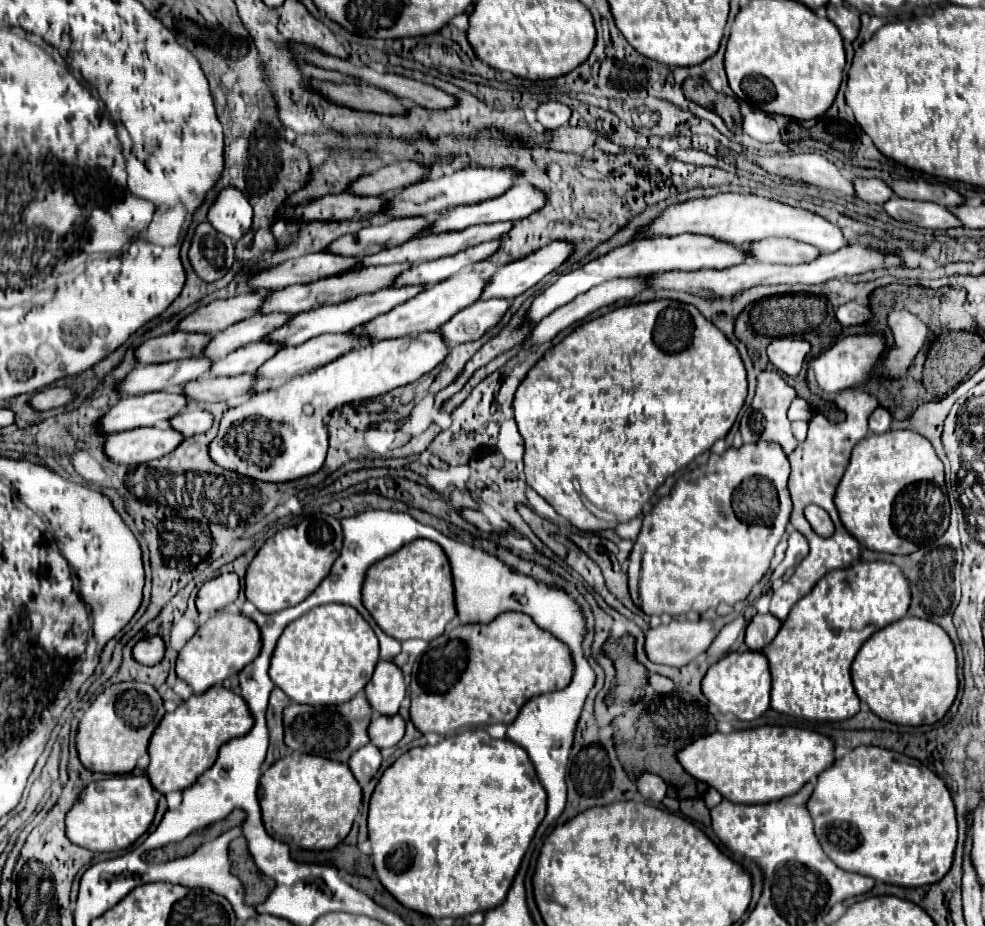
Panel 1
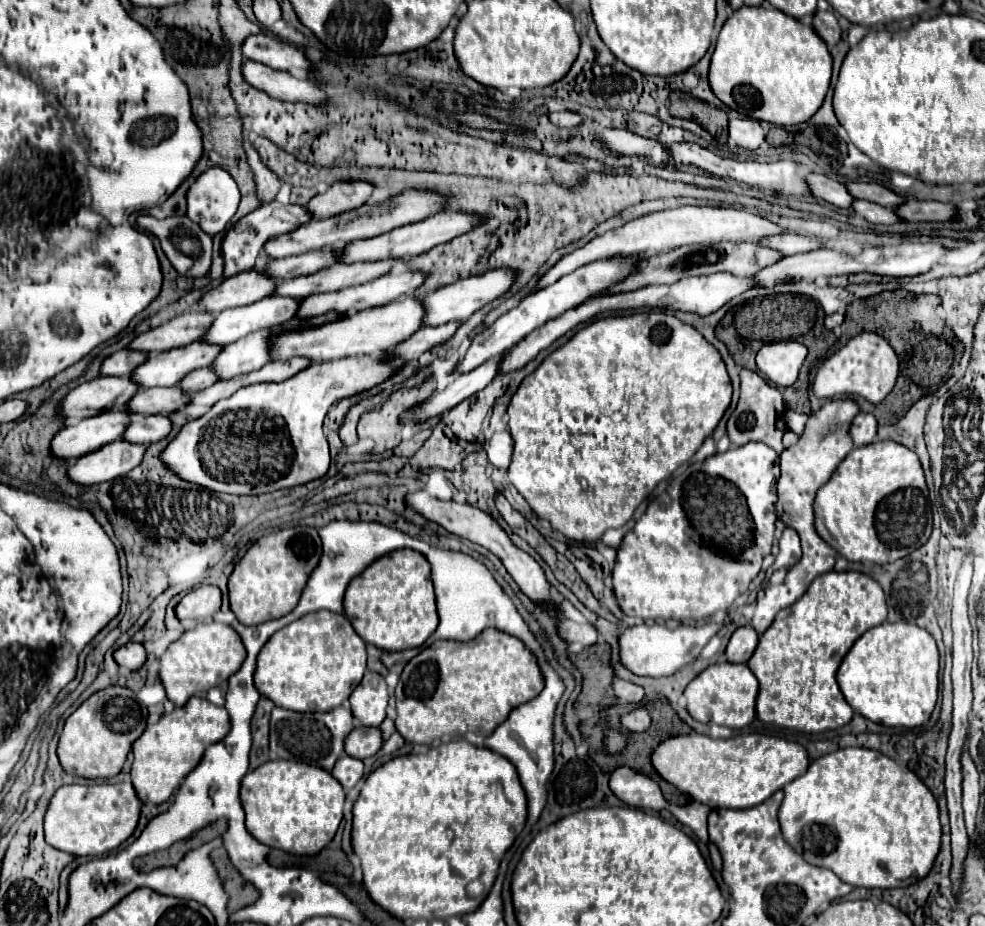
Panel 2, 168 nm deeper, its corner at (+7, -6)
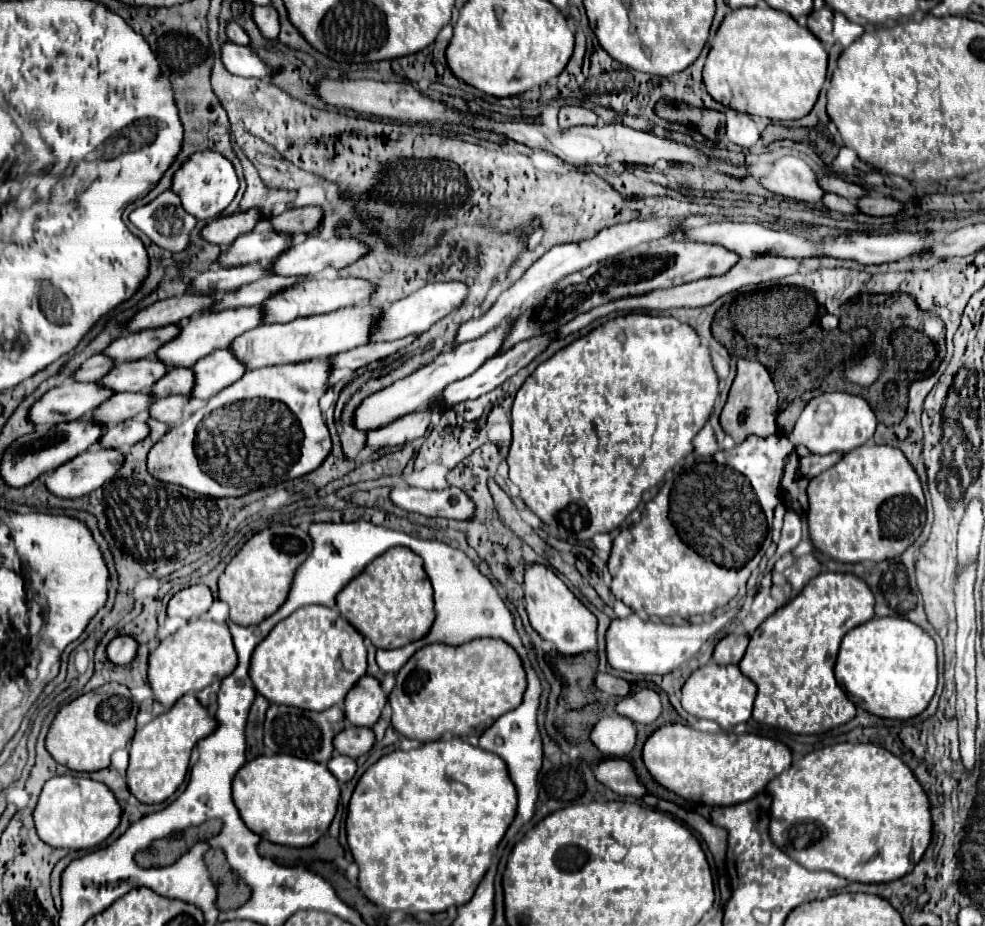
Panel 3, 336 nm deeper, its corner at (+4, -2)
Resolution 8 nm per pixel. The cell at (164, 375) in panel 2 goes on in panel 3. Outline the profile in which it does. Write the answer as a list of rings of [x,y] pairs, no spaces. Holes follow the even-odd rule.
[[[154,357],[148,359],[138,359],[138,361],[128,361],[128,363],[116,363],[104,379],[100,379],[102,387],[108,387],[114,393],[130,391],[130,393],[140,393],[140,391],[150,391],[150,387],[168,371],[164,363],[160,363]]]

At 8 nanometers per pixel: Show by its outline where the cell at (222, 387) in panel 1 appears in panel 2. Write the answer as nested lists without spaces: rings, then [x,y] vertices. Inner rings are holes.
[[[151,387],[141,389],[131,401],[129,411],[133,413],[173,413],[189,403],[187,393],[181,387]]]

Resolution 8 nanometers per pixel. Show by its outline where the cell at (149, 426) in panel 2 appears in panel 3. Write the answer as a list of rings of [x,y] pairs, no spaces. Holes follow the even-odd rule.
[[[128,419],[124,423],[118,423],[118,425],[112,425],[104,431],[104,435],[100,437],[100,447],[104,449],[128,449],[132,447],[134,443],[138,443],[140,439],[144,439],[148,435],[148,425],[142,423],[142,421],[134,421],[134,419]]]

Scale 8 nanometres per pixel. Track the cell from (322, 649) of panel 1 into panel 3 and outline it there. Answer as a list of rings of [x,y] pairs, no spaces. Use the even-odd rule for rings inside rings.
[[[308,605],[280,621],[254,649],[250,679],[254,689],[270,703],[324,711],[340,705],[350,687],[366,673],[364,637],[336,611]]]

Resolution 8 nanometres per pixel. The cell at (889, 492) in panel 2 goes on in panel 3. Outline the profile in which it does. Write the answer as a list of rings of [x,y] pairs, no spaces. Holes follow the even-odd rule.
[[[868,443],[846,453],[834,467],[810,479],[806,493],[810,541],[840,563],[892,559],[918,539],[926,523],[920,479],[896,447]]]

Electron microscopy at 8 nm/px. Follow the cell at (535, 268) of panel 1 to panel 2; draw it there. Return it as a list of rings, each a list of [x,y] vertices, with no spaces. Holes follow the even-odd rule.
[[[499,267],[497,271],[487,271],[483,275],[473,275],[473,277],[461,279],[453,285],[447,285],[447,287],[443,287],[443,289],[439,289],[439,291],[435,291],[423,299],[425,325],[445,325],[449,321],[467,321],[483,305],[505,295],[515,281],[517,281],[517,271],[509,271],[505,267]]]

